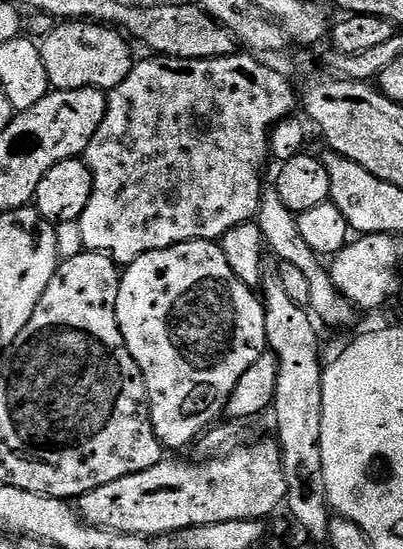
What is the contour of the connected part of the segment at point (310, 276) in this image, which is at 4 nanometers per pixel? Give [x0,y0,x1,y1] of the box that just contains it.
[258,186,357,328]

